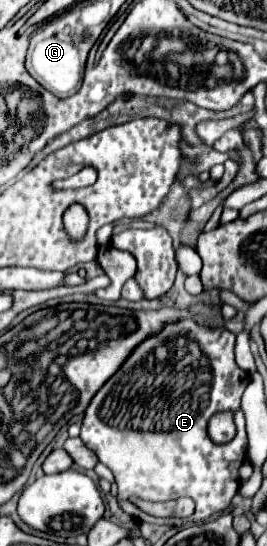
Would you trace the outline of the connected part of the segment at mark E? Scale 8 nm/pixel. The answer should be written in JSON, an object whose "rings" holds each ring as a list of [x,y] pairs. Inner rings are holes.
{"rings":[[[193,320],[177,322],[141,342],[87,406],[79,438],[113,472],[119,508],[139,522],[167,526],[201,522],[225,510],[237,494],[239,468],[247,452],[245,416],[239,404],[249,384],[249,374],[235,364],[233,346],[235,334],[225,328],[207,328]],[[189,342],[193,344],[189,348],[191,360],[177,358],[177,352]],[[223,410],[235,412],[237,436],[229,444],[217,446],[207,434],[207,420]],[[131,496],[151,502],[189,496],[195,500],[195,512],[189,518],[155,518],[133,506],[129,502]]]}

